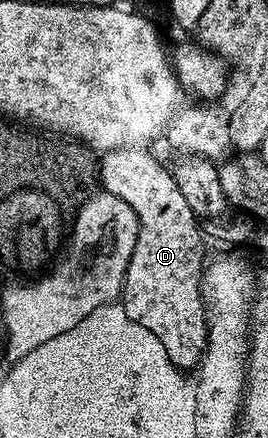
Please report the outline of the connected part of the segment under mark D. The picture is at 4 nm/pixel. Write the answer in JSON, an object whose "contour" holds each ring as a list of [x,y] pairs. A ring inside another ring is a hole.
{"contour":[[[144,146],[140,147],[121,147],[117,151],[106,151],[100,156],[101,161],[101,183],[106,192],[115,197],[119,197],[123,201],[127,201],[127,205],[131,205],[131,209],[137,214],[137,240],[135,241],[135,249],[129,258],[127,265],[127,273],[125,274],[125,289],[123,292],[123,302],[125,304],[125,312],[131,321],[135,321],[140,327],[147,325],[147,333],[157,338],[155,341],[157,347],[168,349],[170,352],[188,352],[195,354],[196,350],[200,350],[202,345],[211,342],[210,320],[207,318],[205,310],[205,297],[203,294],[203,272],[207,266],[207,243],[201,240],[201,227],[196,215],[193,214],[191,205],[187,205],[187,200],[183,198],[183,193],[179,189],[179,185],[175,185],[175,177],[172,170],[168,166],[165,167],[149,152]]]}

